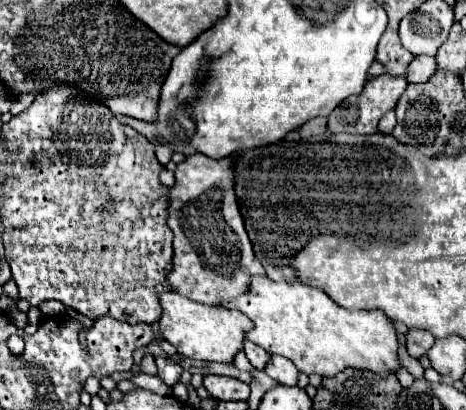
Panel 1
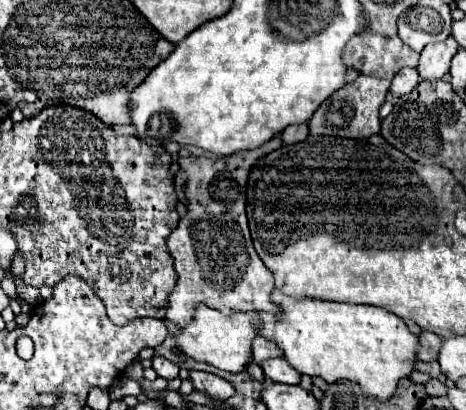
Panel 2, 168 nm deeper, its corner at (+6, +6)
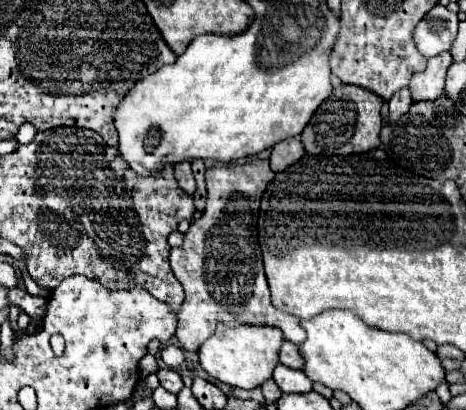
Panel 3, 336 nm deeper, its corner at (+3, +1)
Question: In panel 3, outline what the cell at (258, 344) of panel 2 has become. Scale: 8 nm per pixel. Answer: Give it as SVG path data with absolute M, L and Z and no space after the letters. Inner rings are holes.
M284 342L282 344L282 350L280 350L280 362L288 368L296 368L296 370L302 370L304 368L304 358L298 350L296 344L292 342Z

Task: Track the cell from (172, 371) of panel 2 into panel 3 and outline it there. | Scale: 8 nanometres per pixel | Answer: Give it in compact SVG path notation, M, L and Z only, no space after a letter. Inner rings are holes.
M166 368L166 370L158 370L156 374L158 374L158 378L160 378L160 384L162 384L162 386L164 386L168 392L178 394L178 392L184 388L182 378L180 378L180 374L178 374L176 370Z

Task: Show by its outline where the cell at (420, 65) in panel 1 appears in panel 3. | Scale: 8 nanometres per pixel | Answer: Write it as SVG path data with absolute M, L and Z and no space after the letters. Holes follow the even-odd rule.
M408 88L404 90L398 90L392 100L388 102L390 104L390 114L388 114L388 122L396 122L400 116L404 116L412 104L412 98L408 94Z

